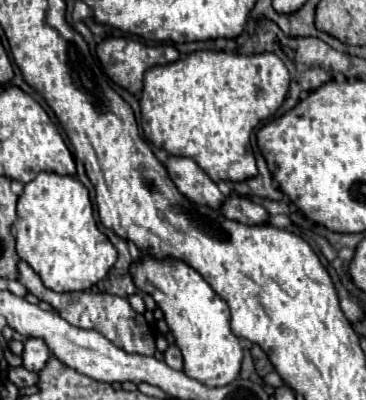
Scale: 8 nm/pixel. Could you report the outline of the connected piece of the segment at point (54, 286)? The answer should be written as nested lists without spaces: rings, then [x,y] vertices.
[[[38,173],[36,179],[24,185],[24,193],[18,199],[18,221],[16,225],[16,251],[42,279],[42,283],[58,293],[66,291],[88,291],[100,279],[106,277],[110,267],[117,261],[117,251],[110,239],[98,229],[90,203],[88,189],[70,175]]]

